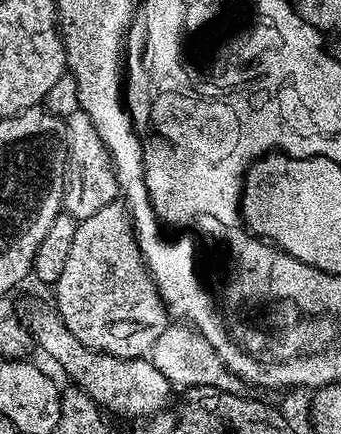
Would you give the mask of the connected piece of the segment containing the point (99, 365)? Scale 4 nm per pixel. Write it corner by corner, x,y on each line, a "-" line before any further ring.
29,302
23,312
23,323
38,347
41,346
73,377
72,381
97,401
110,415
123,414
127,418
142,418
158,414
170,405
169,390
171,383
159,368
155,368
148,357
116,358
110,354
102,354
100,350
91,350
83,345
75,336
71,336
71,328
63,324
56,305
49,302

